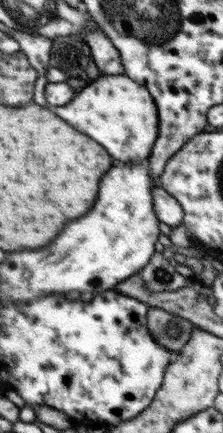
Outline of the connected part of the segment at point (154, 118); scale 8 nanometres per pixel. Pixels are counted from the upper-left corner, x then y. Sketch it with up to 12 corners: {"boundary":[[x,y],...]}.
{"boundary":[[99,76],[59,112],[118,164],[147,161],[159,116],[145,86]]}

